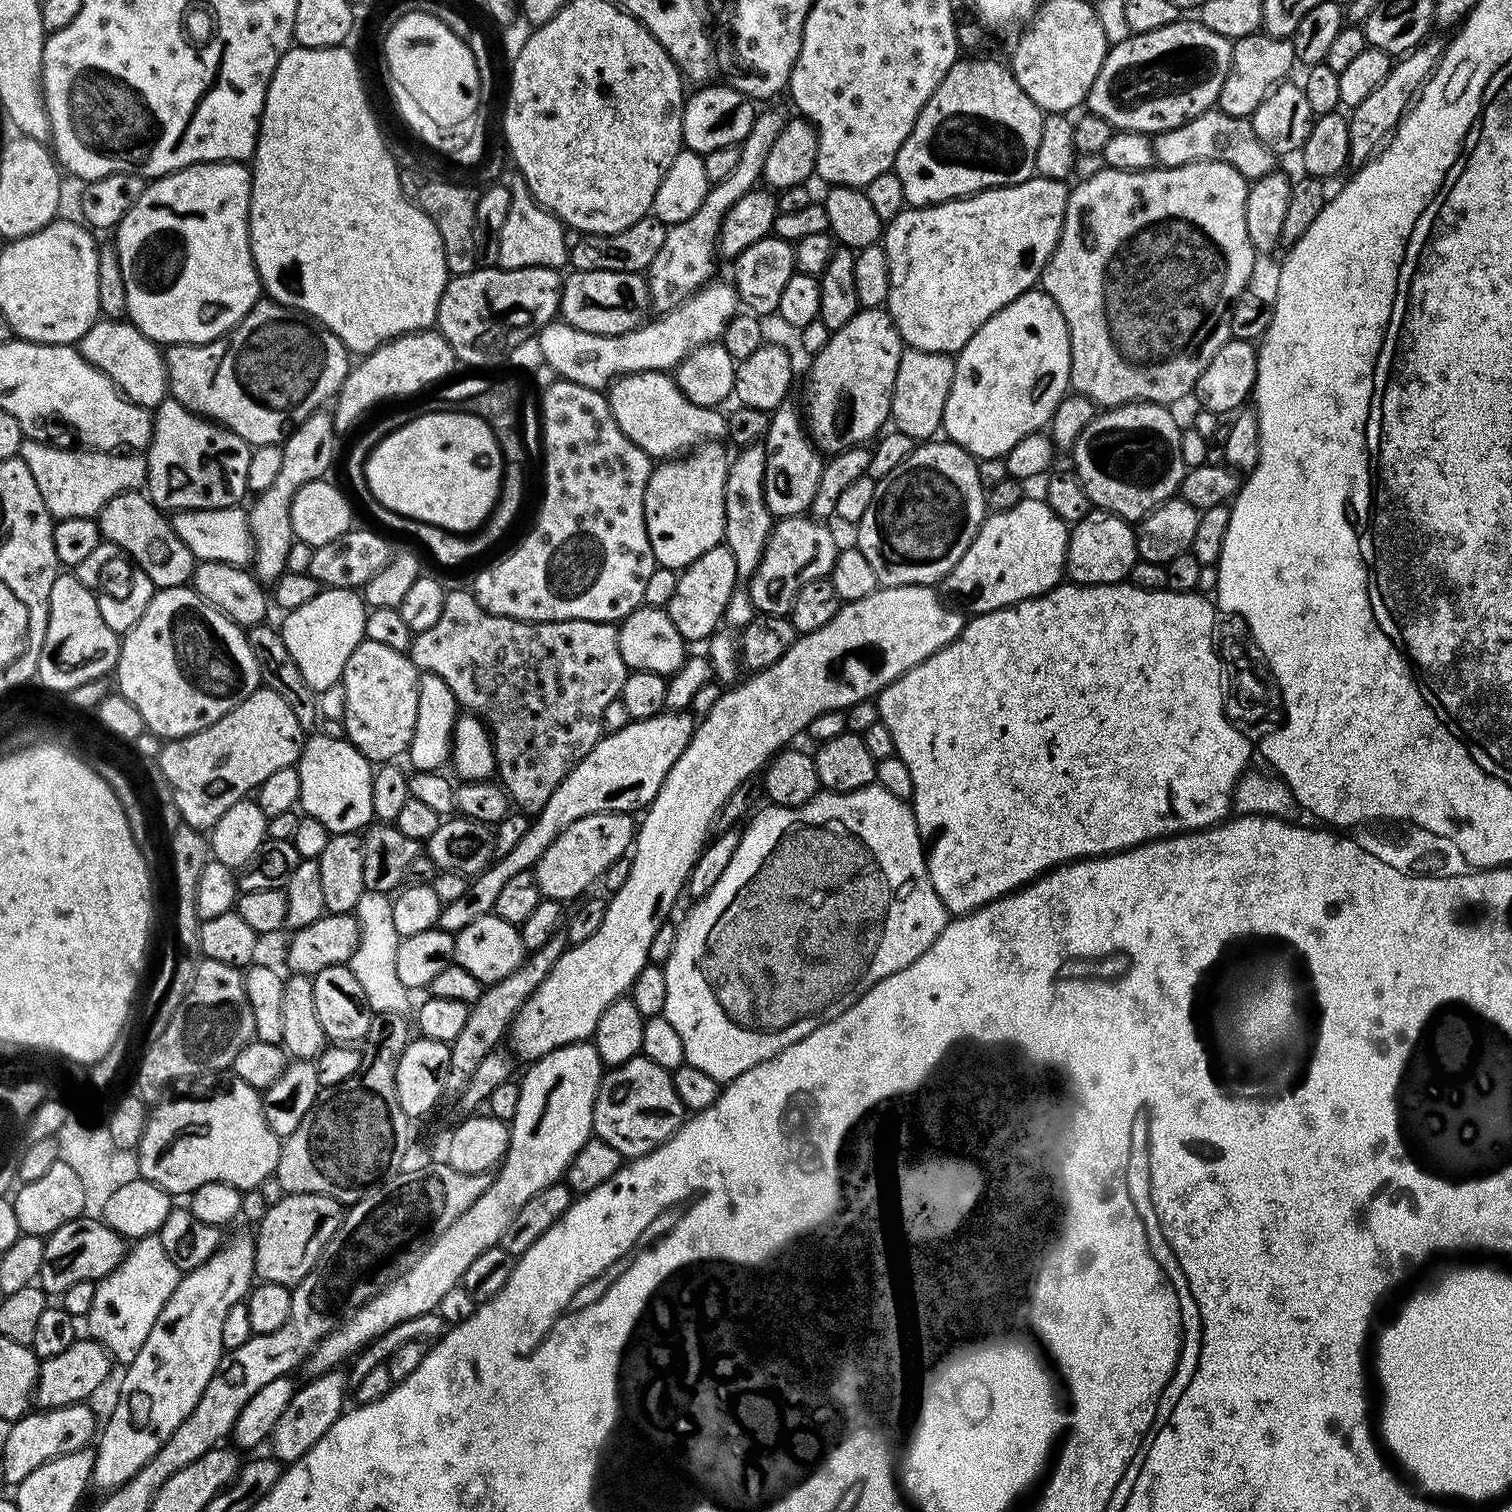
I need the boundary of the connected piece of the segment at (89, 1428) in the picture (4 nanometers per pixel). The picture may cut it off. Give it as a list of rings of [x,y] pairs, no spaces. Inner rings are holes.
[[[91,1403],[67,1404],[61,1408],[32,1410],[11,1425],[4,1440],[4,1480],[15,1486],[38,1466],[62,1454],[89,1447],[98,1436],[98,1420],[92,1413]],[[36,1411],[36,1412],[35,1412]]]

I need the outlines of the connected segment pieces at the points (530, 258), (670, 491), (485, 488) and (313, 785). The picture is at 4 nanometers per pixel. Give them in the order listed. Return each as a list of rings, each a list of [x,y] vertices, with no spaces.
[[[519,174],[513,175],[513,180],[509,179],[507,186],[510,190],[510,214],[506,214],[498,241],[499,267],[563,269],[568,264],[570,247],[570,236],[567,236],[569,233],[565,225],[536,201],[534,194],[530,194],[530,186]]]
[[[705,442],[675,458],[665,459],[653,467],[646,482],[644,495],[644,517],[650,546],[654,550],[657,565],[662,568],[683,570],[690,566],[706,550],[722,543],[724,538],[724,495],[726,494],[726,474],[730,463],[729,453],[724,453],[723,443]]]
[[[459,410],[413,415],[401,428],[381,436],[364,461],[364,477],[368,488],[372,496],[382,502],[382,506],[457,534],[475,533],[491,516],[492,508],[500,496],[500,479],[505,471],[506,461],[490,426],[486,426],[482,418]]]
[[[309,735],[305,739],[298,761],[300,781],[302,782],[299,807],[302,809],[303,815],[318,818],[318,822],[322,822],[322,826],[326,826],[329,834],[359,833],[361,830],[367,829],[374,820],[372,815],[372,773],[374,768],[349,740],[337,736]]]

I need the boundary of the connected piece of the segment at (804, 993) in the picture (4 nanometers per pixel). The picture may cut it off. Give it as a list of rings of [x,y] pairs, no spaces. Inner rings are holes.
[[[877,783],[853,792],[821,790],[815,798],[797,808],[767,807],[761,807],[747,821],[748,829],[743,829],[740,845],[734,850],[734,858],[730,858],[730,866],[722,871],[713,888],[692,904],[694,906],[685,914],[684,921],[679,921],[674,950],[662,966],[666,974],[666,1006],[662,1015],[682,1038],[684,1063],[698,1066],[698,1070],[721,1082],[736,1080],[738,1074],[746,1074],[750,1066],[774,1058],[774,1054],[786,1050],[786,1046],[805,1040],[806,1034],[817,1032],[818,1026],[831,1024],[834,1018],[847,1014],[850,1006],[864,997],[870,986],[879,984],[882,978],[889,979],[890,974],[898,974],[898,970],[906,970],[910,962],[922,958],[950,919],[930,882],[924,844],[912,809],[905,801],[894,798],[890,790]]]

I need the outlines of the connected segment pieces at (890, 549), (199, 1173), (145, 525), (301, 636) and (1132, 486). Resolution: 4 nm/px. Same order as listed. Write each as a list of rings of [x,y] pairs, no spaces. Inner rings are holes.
[[[944,438],[921,443],[890,474],[876,481],[874,499],[860,523],[855,525],[855,547],[866,554],[866,562],[874,569],[877,585],[885,588],[922,584],[939,585],[944,577],[958,566],[962,554],[974,542],[981,524],[986,519],[986,489],[978,478],[978,460],[964,448]]]
[[[218,1072],[189,1079],[184,1086],[180,1096],[162,1101],[148,1113],[146,1130],[142,1130],[140,1145],[134,1150],[140,1176],[173,1198],[187,1197],[198,1186],[206,1186],[206,1182],[226,1182],[247,1190],[258,1187],[263,1180],[271,1181],[278,1166],[282,1140],[266,1122],[261,1093],[242,1082],[242,1078]]]
[[[143,491],[123,492],[110,498],[110,502],[102,506],[98,519],[101,537],[114,542],[125,557],[128,555],[136,563],[139,571],[150,574],[150,582],[154,582],[158,590],[183,588],[191,581],[198,563],[196,557],[190,554],[186,542],[174,534],[171,519]]]
[[[324,588],[317,596],[310,598],[306,606],[298,606],[298,610],[287,613],[283,619],[284,625],[279,625],[278,631],[286,642],[286,650],[290,650],[290,658],[298,662],[298,670],[302,670],[306,686],[310,686],[317,694],[323,694],[327,688],[332,688],[335,684],[337,687],[341,683],[350,654],[354,654],[356,647],[366,638],[364,623],[368,620],[368,612],[361,593],[351,588]]]
[[[1138,400],[1134,404],[1120,404],[1117,408],[1109,408],[1101,411],[1086,426],[1086,430],[1082,430],[1082,434],[1078,434],[1076,443],[1070,449],[1072,460],[1076,463],[1074,475],[1080,481],[1080,485],[1086,490],[1086,494],[1090,498],[1090,502],[1101,512],[1113,512],[1114,515],[1122,517],[1129,522],[1139,522],[1144,517],[1150,515],[1158,505],[1166,503],[1173,499],[1179,493],[1180,483],[1185,474],[1184,463],[1182,462],[1182,446],[1180,445],[1181,425],[1176,425],[1176,420],[1171,416],[1169,409],[1163,404],[1151,404],[1145,400]]]

